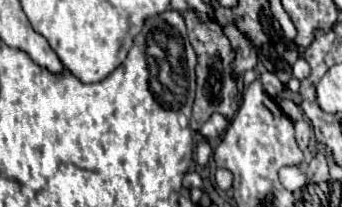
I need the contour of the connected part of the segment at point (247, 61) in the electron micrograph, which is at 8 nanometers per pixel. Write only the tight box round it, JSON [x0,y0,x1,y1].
[224,25,258,73]

